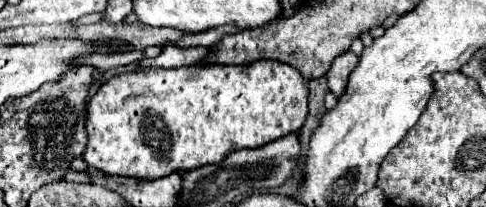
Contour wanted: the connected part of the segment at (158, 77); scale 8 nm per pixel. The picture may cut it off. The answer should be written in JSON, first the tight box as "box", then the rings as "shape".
{"box":[82,61,308,181],"shape":[[[254,61],[250,65],[188,65],[188,67],[178,67],[178,69],[144,69],[144,71],[134,71],[134,73],[122,73],[106,81],[96,95],[88,103],[88,119],[86,119],[86,131],[88,131],[88,145],[82,153],[82,159],[94,167],[100,169],[106,175],[122,175],[122,177],[136,177],[144,181],[154,181],[160,177],[166,177],[170,173],[184,173],[192,171],[204,165],[220,163],[230,155],[232,151],[238,149],[258,149],[264,147],[280,137],[286,137],[290,133],[296,133],[302,129],[306,115],[308,115],[308,83],[304,77],[298,73],[298,69],[280,63],[280,61]]]}

